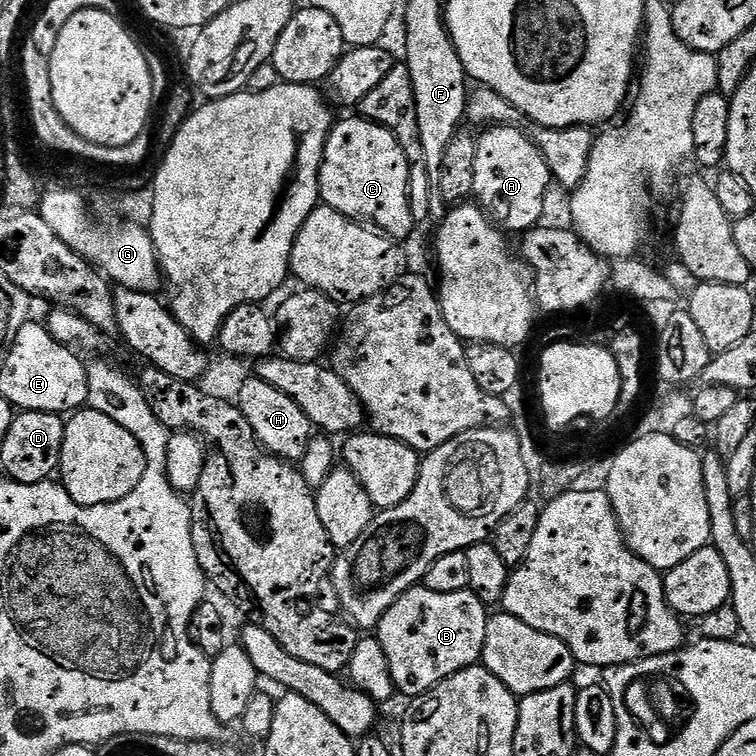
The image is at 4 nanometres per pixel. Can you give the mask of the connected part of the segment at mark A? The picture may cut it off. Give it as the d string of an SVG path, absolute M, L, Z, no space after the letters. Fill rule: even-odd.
M488 126L479 133L476 145L478 155L474 157L474 200L488 214L489 220L505 233L523 234L531 232L541 223L544 216L544 199L548 196L548 187L553 187L552 171L548 169L546 158L540 152L531 135L519 132L513 126Z

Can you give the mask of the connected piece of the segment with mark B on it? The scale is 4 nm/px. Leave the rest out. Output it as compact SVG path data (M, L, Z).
M423 586L412 588L380 619L378 639L390 662L390 676L402 697L423 696L446 678L481 663L489 609L473 592L438 594Z

